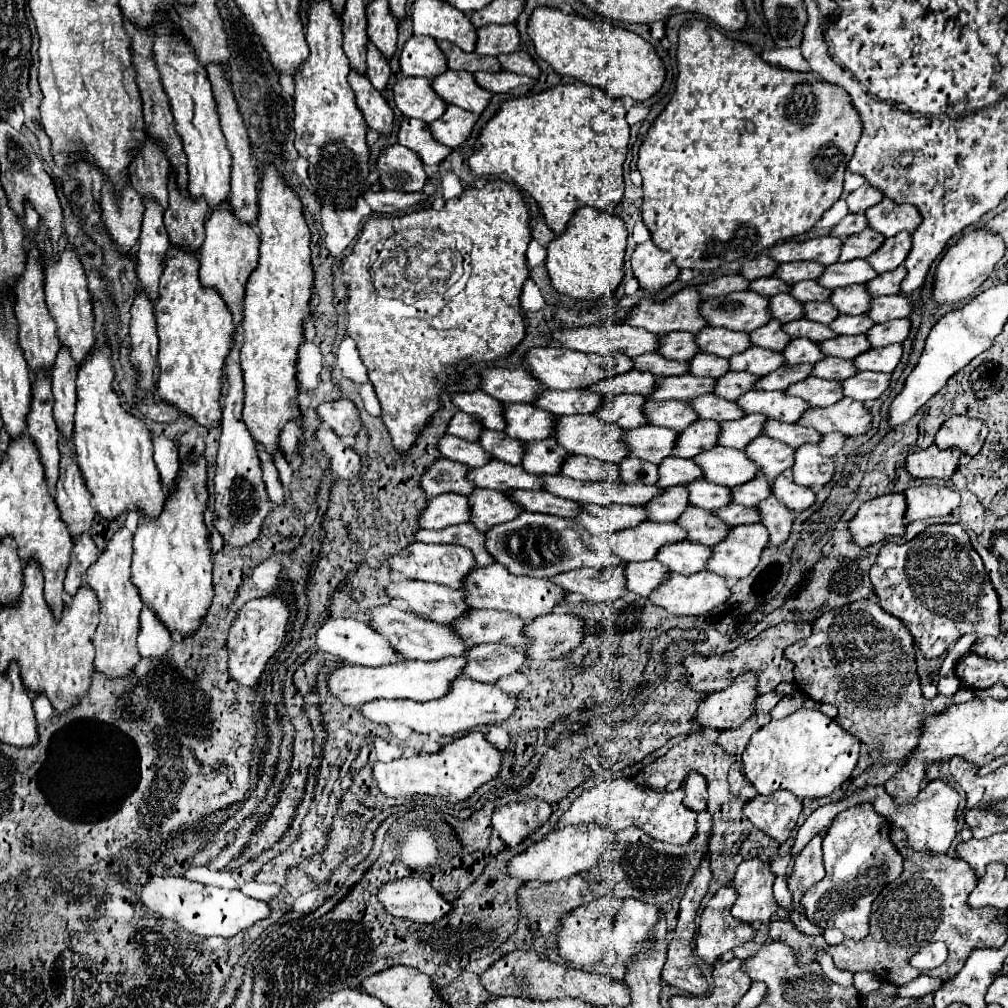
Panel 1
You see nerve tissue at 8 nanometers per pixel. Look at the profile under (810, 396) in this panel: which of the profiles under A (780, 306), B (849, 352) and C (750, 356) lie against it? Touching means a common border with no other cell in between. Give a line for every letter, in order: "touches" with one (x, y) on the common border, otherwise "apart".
A: apart
B: apart
C: apart

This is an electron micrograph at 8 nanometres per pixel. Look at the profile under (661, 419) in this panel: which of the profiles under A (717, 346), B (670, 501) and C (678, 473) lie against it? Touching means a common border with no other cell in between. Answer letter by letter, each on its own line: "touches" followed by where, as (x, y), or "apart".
A: apart
B: apart
C: apart

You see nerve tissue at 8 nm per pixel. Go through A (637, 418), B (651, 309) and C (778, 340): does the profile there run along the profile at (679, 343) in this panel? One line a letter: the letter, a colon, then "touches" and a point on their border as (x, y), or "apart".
A: apart
B: touches (679, 330)
C: apart

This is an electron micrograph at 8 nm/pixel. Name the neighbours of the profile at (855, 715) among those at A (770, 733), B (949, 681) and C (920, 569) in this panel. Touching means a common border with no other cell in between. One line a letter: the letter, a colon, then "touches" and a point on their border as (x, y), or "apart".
A: touches (845, 729)
B: touches (944, 696)
C: touches (896, 618)

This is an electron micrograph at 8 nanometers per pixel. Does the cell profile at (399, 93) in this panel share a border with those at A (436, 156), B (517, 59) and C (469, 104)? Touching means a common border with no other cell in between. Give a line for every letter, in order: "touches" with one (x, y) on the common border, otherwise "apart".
A: touches (418, 118)
B: apart
C: touches (438, 93)

